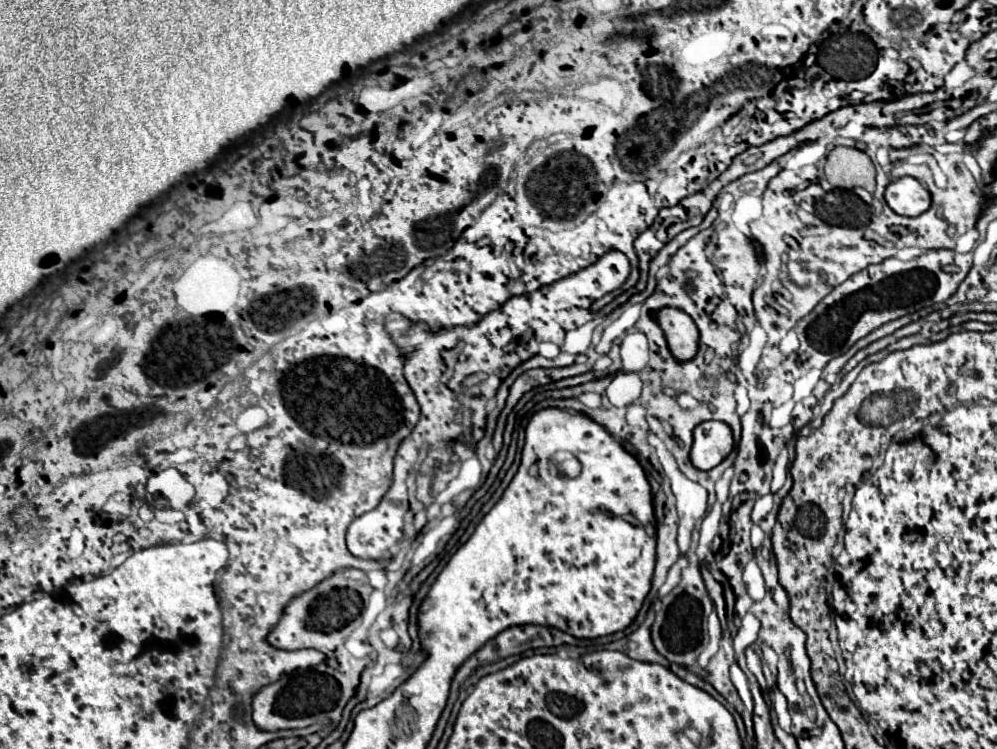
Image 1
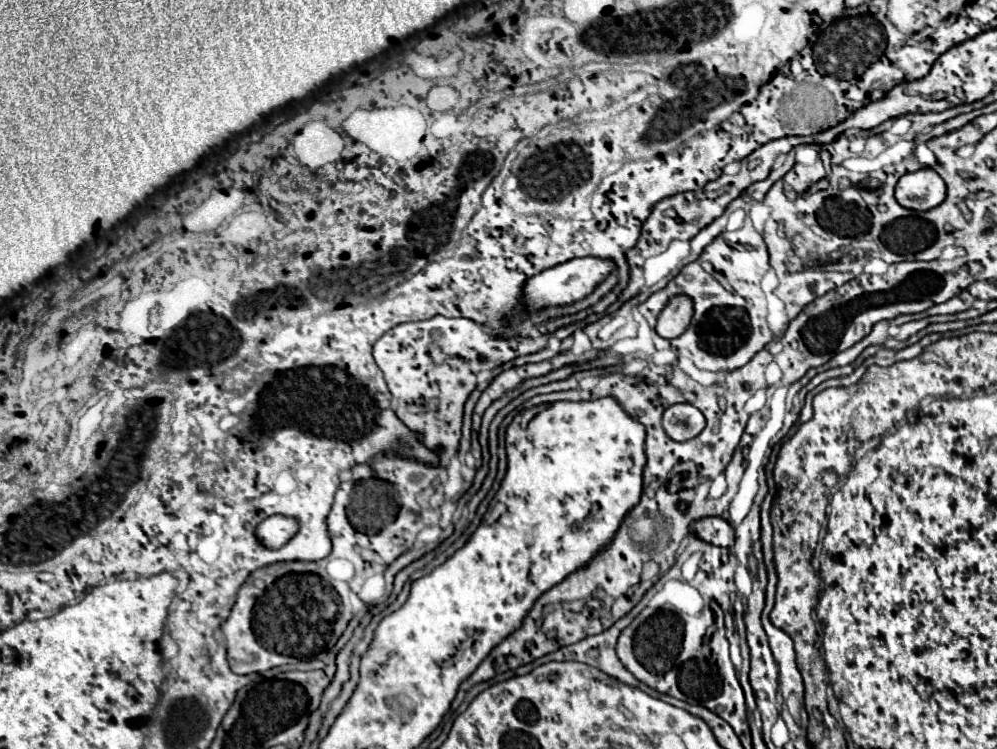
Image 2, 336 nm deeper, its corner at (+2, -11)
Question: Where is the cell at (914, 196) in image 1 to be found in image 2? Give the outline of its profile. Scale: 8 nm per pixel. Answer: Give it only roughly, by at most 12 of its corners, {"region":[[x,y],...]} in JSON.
{"region":[[933,169],[899,179],[895,199],[911,211],[945,201],[945,183]]}

